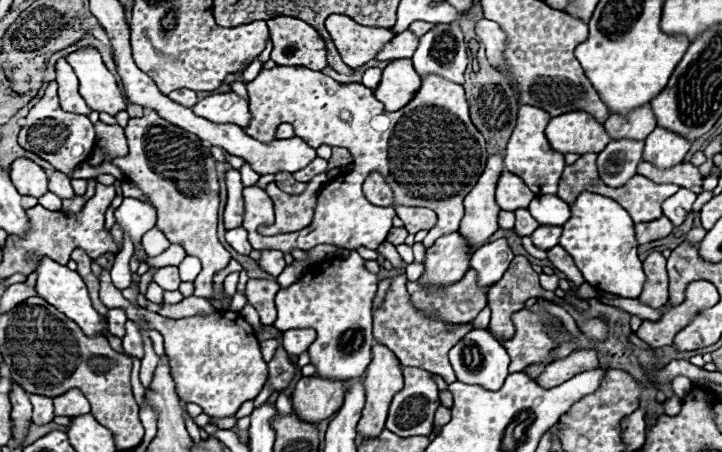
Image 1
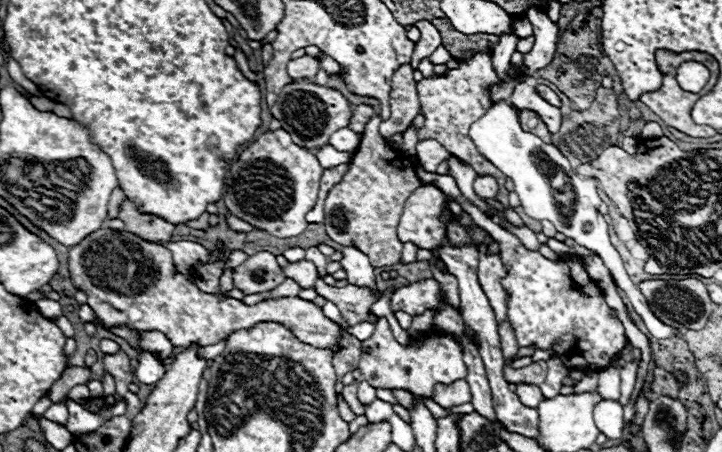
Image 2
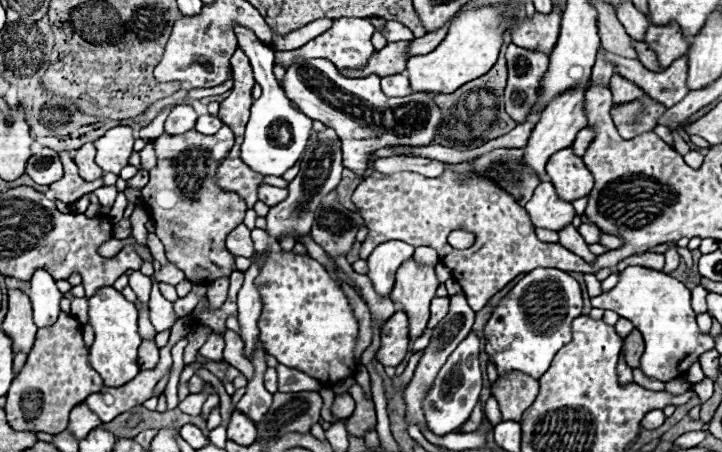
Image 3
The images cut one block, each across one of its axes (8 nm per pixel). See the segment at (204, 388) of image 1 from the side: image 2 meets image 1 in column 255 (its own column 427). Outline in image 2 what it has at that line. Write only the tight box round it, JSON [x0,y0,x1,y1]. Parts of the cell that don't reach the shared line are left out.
[360,316,468,398]

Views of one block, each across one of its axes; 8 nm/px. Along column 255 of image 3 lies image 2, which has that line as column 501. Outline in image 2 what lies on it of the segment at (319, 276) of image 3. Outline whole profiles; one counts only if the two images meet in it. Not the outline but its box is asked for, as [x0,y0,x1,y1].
[466,204,628,370]

